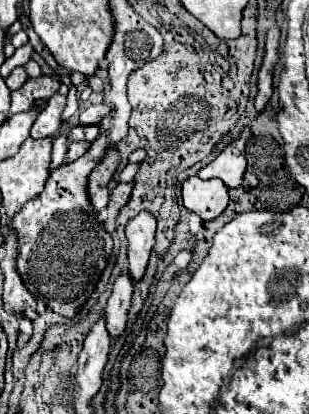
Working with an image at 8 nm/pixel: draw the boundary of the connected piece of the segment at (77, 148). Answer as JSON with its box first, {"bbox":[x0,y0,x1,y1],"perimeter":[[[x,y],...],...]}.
{"bbox":[66,141,90,163],"perimeter":[[[86,141],[70,143],[70,145],[68,145],[68,151],[66,151],[66,163],[72,163],[72,161],[76,161],[78,157],[82,157],[88,147],[90,147],[90,143],[86,143]]]}

